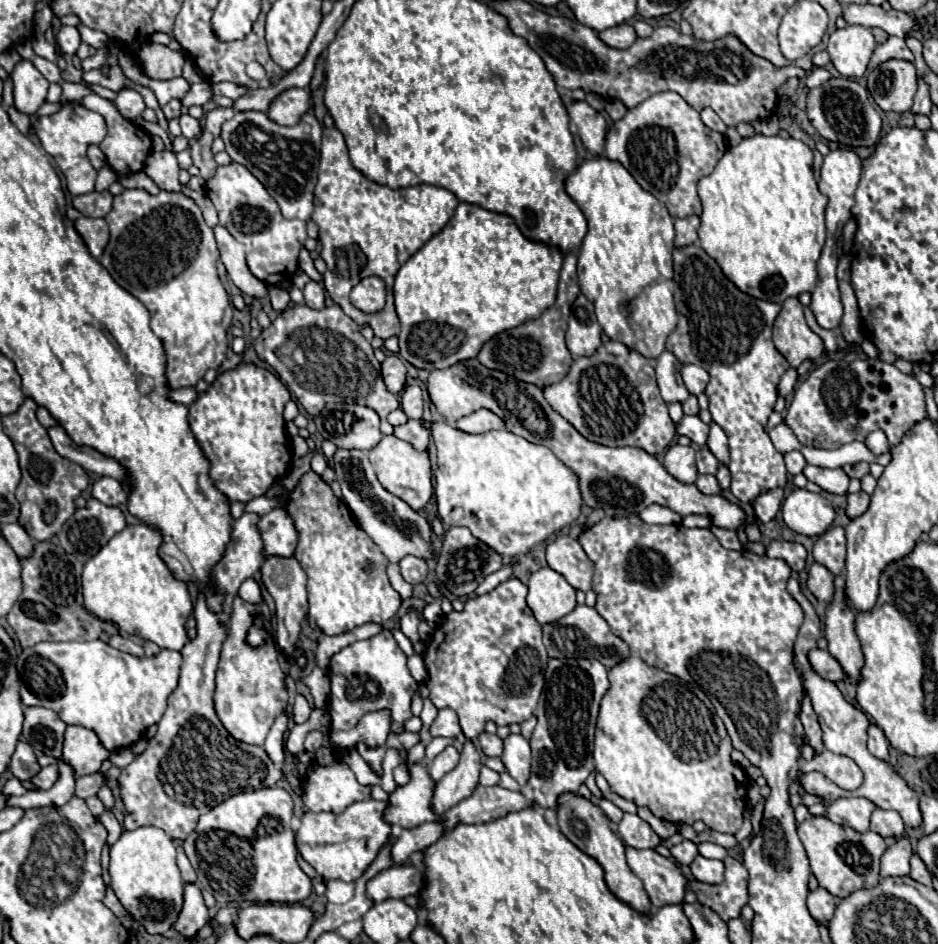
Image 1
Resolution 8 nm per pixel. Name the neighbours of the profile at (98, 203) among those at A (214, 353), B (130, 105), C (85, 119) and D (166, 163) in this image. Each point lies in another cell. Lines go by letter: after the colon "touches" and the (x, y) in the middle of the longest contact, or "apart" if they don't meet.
A: touches (111, 206)
B: apart
C: touches (84, 193)
D: apart

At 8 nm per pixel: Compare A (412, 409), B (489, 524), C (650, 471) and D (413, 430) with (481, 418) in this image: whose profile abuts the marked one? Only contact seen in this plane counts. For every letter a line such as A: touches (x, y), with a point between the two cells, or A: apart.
A: apart
B: touches (477, 433)
C: touches (485, 409)
D: apart

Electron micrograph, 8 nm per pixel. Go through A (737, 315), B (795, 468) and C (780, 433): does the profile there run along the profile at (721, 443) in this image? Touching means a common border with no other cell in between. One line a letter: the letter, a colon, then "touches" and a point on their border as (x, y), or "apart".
A: touches (727, 439)
B: apart
C: apart

